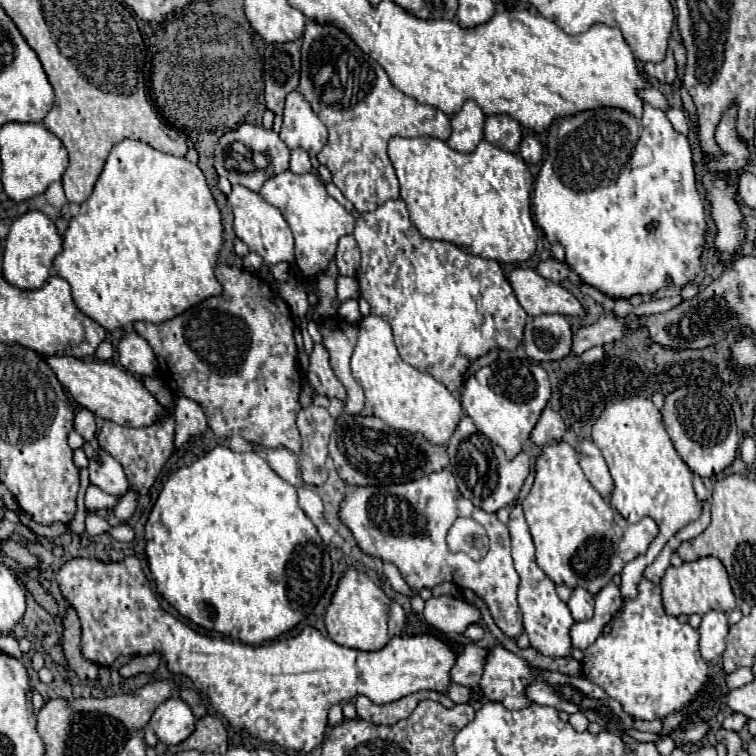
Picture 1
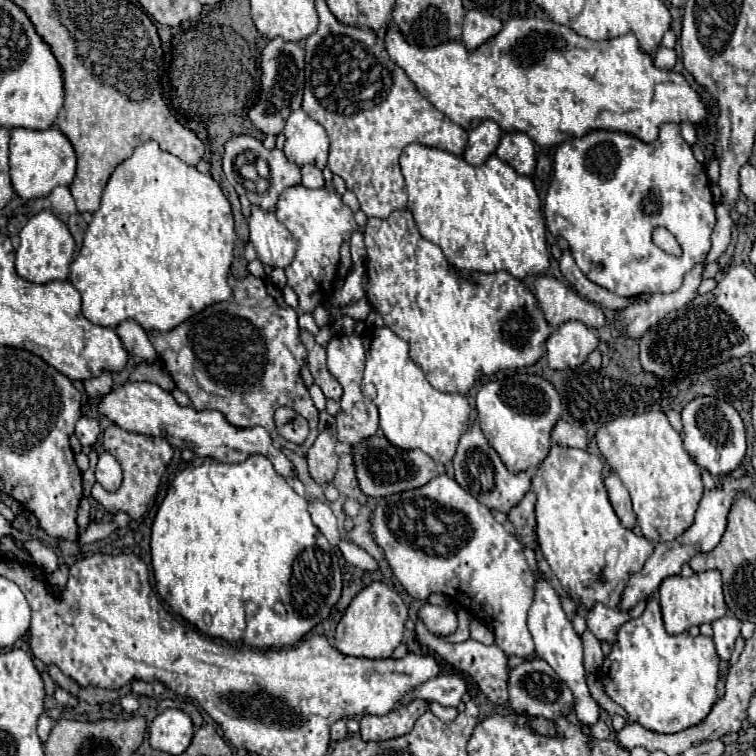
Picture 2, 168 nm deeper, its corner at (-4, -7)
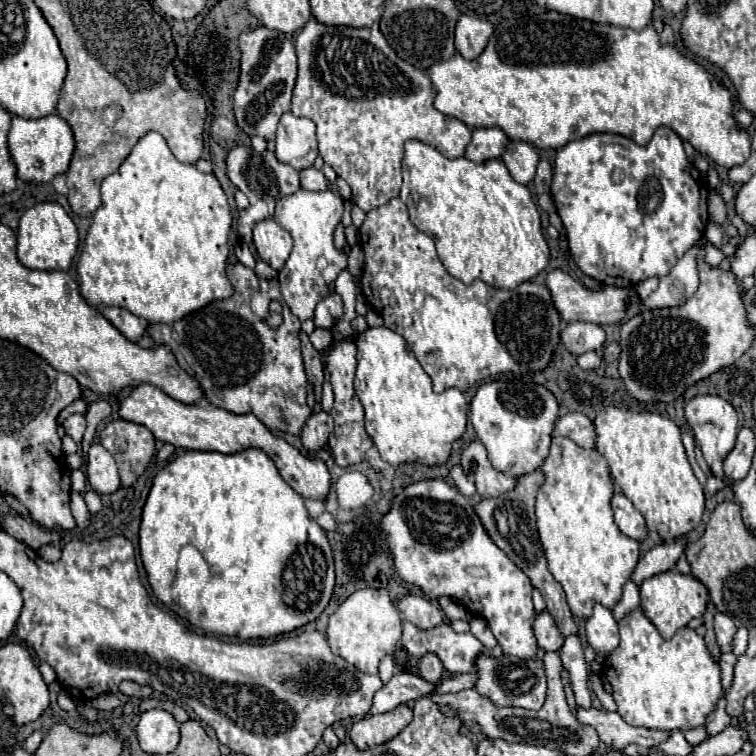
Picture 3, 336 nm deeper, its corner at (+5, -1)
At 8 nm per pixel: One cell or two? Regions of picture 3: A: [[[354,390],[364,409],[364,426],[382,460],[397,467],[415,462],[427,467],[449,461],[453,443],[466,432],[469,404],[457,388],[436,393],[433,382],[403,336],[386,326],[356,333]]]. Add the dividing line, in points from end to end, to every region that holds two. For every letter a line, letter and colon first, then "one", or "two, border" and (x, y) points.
A: one

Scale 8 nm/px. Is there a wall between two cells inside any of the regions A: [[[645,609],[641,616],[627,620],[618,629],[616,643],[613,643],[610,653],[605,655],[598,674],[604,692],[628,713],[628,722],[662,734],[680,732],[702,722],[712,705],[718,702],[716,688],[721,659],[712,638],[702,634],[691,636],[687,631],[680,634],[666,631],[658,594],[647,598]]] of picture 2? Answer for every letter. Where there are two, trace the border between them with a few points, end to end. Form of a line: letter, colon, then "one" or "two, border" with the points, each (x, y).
A: one

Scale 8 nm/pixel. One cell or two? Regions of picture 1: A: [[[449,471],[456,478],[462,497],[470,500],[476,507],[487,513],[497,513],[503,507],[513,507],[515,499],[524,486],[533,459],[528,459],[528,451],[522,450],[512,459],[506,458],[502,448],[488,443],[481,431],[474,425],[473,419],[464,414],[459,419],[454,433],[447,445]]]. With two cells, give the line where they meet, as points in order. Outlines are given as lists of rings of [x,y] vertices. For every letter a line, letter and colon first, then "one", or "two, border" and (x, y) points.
A: one

